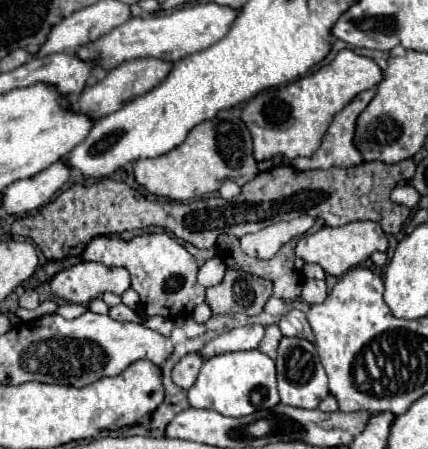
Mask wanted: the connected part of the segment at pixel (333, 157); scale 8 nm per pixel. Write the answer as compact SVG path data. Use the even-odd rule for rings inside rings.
M372 88L358 94L344 110L340 110L334 116L334 122L330 124L318 152L310 158L296 158L292 166L298 170L314 170L314 168L332 168L332 166L348 168L362 164L364 158L354 144L354 130L360 112L368 106L372 98L374 98Z

